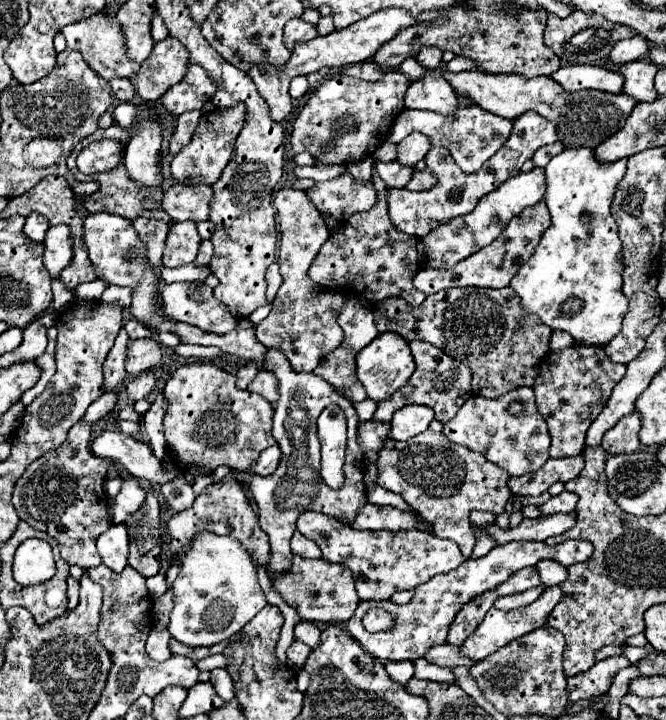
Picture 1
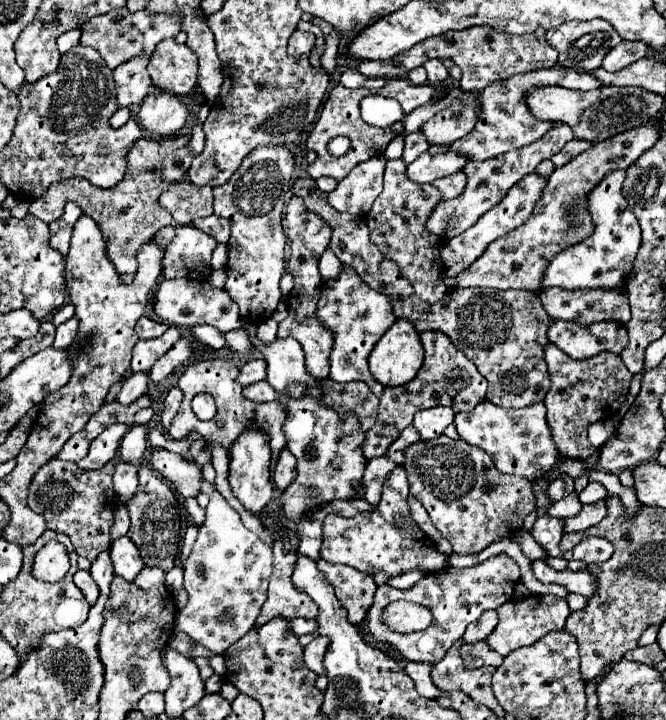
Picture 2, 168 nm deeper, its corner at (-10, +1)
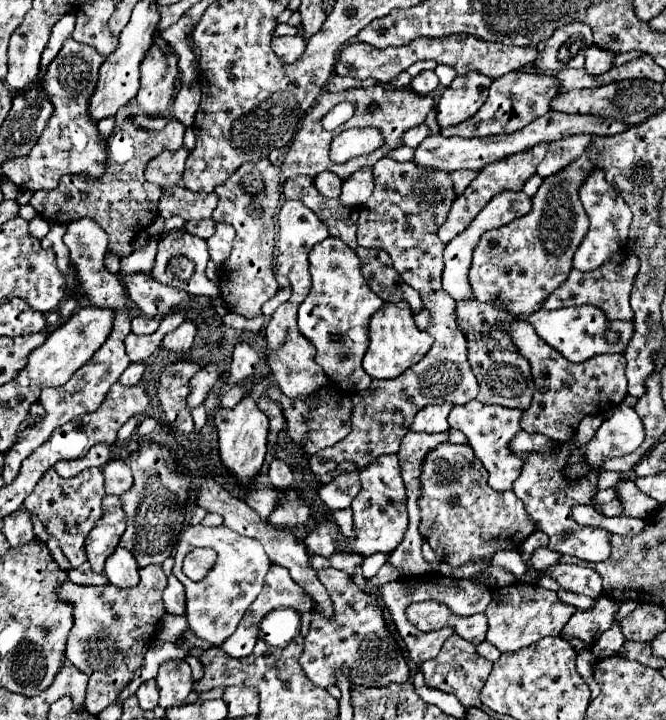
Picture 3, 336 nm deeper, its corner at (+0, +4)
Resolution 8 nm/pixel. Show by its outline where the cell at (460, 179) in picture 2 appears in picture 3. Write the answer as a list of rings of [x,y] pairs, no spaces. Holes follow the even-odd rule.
[[[461,169],[461,171],[453,171],[449,175],[451,183],[453,183],[453,189],[455,189],[455,195],[461,195],[461,191],[465,191],[465,187],[471,183],[473,175],[477,175],[477,171],[469,171],[469,169]]]

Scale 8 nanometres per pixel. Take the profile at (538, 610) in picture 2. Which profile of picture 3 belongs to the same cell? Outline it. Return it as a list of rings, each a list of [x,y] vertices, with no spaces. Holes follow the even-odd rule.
[[[515,581],[507,587],[501,587],[493,593],[493,599],[489,607],[485,609],[487,621],[489,621],[489,631],[487,631],[487,641],[495,645],[501,653],[511,653],[519,651],[527,645],[537,643],[539,639],[547,635],[559,635],[565,623],[571,619],[571,615],[577,609],[573,605],[567,605],[557,599],[557,595],[541,585],[533,583],[521,583]]]

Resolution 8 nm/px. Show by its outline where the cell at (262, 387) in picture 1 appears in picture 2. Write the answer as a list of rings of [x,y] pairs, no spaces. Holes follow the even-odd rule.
[[[265,380],[243,388],[243,396],[245,396],[247,400],[251,400],[251,402],[271,402],[271,400],[277,398],[275,390],[273,390],[273,388],[269,386],[269,382],[265,382]]]

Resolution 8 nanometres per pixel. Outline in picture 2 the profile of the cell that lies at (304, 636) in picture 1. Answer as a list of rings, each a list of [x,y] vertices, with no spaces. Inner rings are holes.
[[[295,618],[295,620],[289,620],[289,630],[295,634],[295,636],[303,636],[303,634],[311,634],[315,632],[319,626],[315,620],[307,620],[307,618]]]

